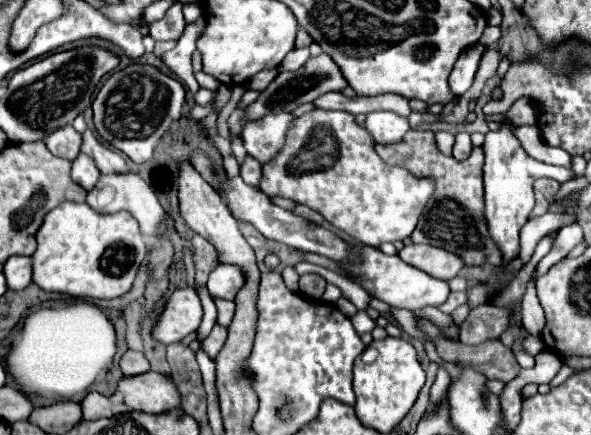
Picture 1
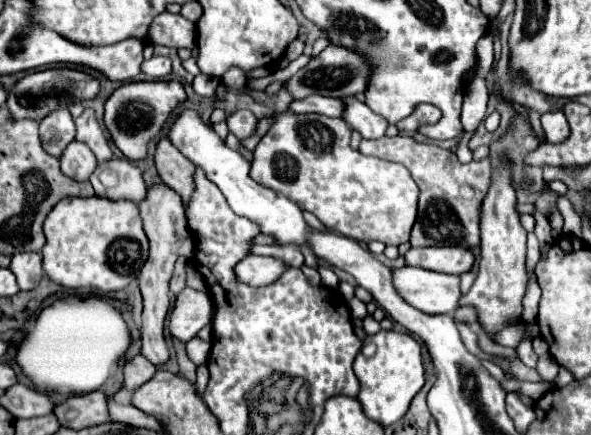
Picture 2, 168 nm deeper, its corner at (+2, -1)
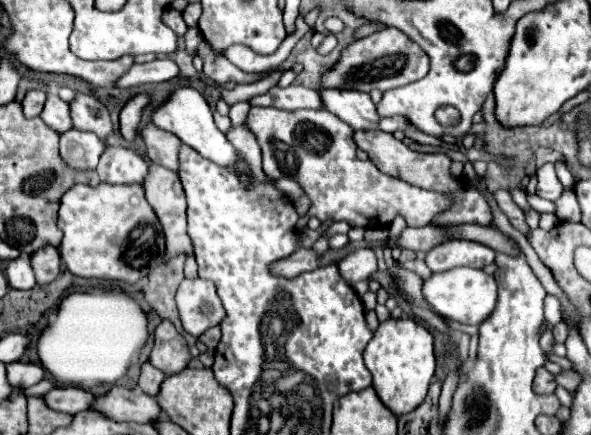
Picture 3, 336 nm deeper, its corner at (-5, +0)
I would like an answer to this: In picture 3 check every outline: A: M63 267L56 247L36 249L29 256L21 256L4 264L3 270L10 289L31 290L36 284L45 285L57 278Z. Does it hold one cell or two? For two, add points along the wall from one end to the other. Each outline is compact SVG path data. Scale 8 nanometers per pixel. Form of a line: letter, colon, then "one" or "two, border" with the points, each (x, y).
A: two, border (28, 256), (28, 262), (34, 280), (37, 283)

